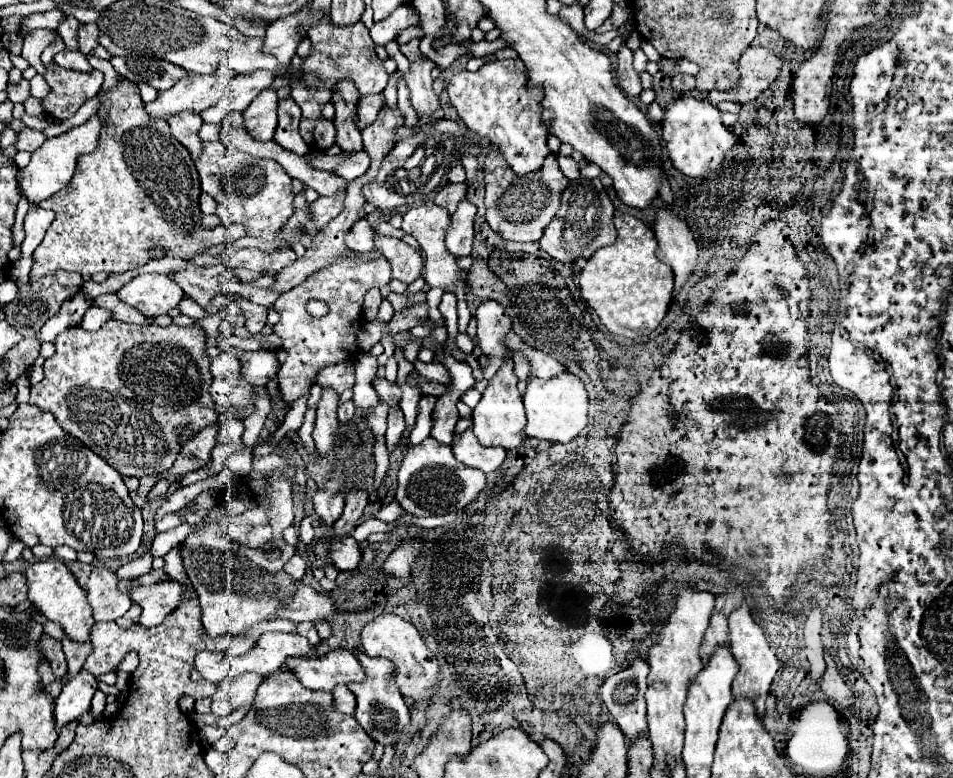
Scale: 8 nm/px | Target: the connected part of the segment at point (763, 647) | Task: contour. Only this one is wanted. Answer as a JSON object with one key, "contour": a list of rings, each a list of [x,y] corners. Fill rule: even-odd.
{"contour":[[[743,602],[737,610],[733,610],[729,614],[729,644],[731,644],[731,652],[739,664],[739,672],[733,680],[733,698],[749,698],[753,700],[755,708],[757,708],[757,716],[763,716],[765,712],[765,698],[769,694],[769,686],[773,682],[773,676],[779,668],[779,660],[777,656],[771,652],[769,642],[765,638],[763,628],[753,620],[749,606]]]}

